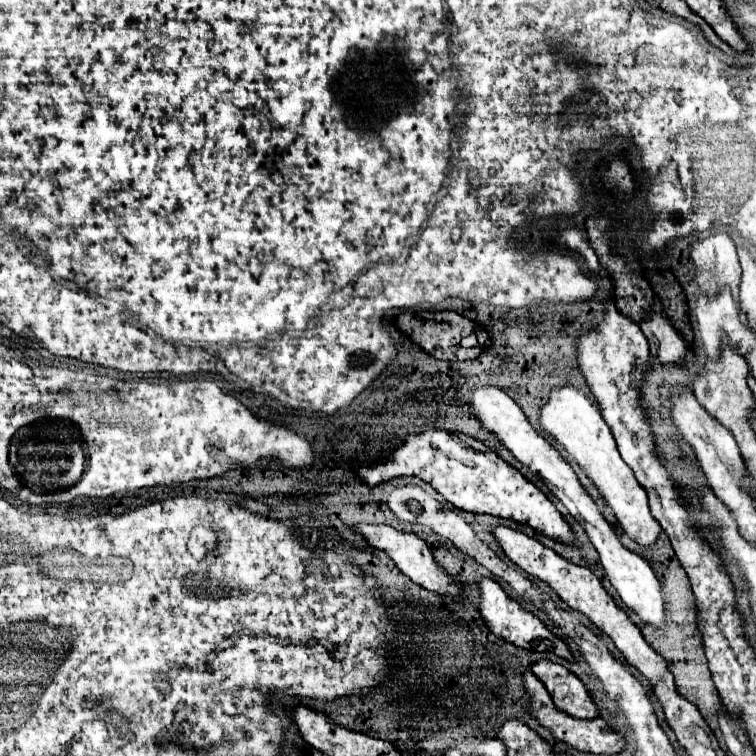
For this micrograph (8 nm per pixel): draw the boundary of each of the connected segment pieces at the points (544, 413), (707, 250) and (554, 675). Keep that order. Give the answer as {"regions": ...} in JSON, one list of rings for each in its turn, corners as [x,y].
{"regions":[[[[572,382],[550,390],[546,402],[540,406],[538,424],[546,434],[550,434],[558,444],[562,444],[562,448],[580,464],[586,476],[598,486],[600,494],[614,510],[618,524],[624,528],[624,532],[642,546],[652,544],[662,528],[648,510],[648,498],[644,488],[638,484],[632,468],[628,468],[628,464],[624,464],[624,460],[620,458],[610,428],[604,424],[598,408],[588,400],[588,396],[580,392]]],[[[726,232],[696,240],[692,244],[690,258],[696,268],[696,282],[698,286],[704,286],[704,292],[716,294],[718,288],[728,284],[732,288],[734,298],[738,298],[742,270],[738,264],[736,246]]],[[[538,660],[532,664],[532,672],[536,674],[538,680],[542,680],[556,708],[566,712],[568,716],[574,718],[598,716],[598,710],[590,694],[586,692],[584,684],[570,670],[550,660]]]]}

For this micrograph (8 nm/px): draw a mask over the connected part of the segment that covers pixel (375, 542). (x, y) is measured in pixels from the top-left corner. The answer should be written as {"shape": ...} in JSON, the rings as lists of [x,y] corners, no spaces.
{"shape":[[[354,524],[354,532],[362,534],[366,538],[366,542],[372,544],[374,548],[386,552],[394,560],[394,564],[398,566],[398,570],[404,572],[412,582],[424,586],[426,590],[444,594],[444,596],[456,596],[458,594],[456,582],[452,578],[448,578],[446,572],[434,562],[428,544],[422,538],[418,538],[416,534],[400,532],[400,530],[394,530],[392,526],[386,526],[386,524]]]}

